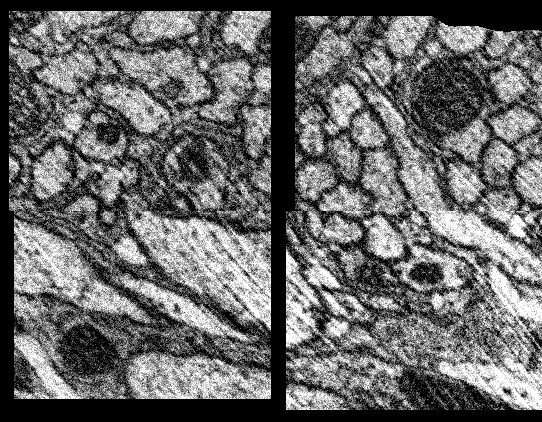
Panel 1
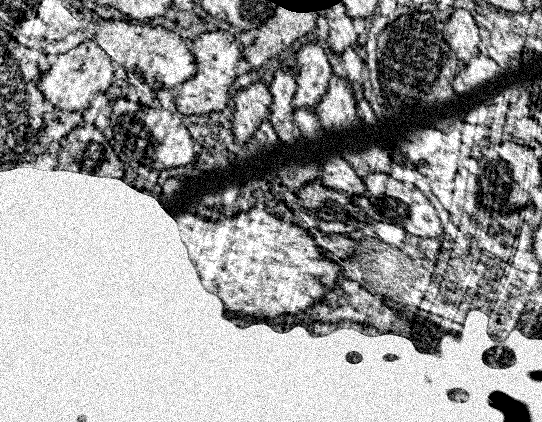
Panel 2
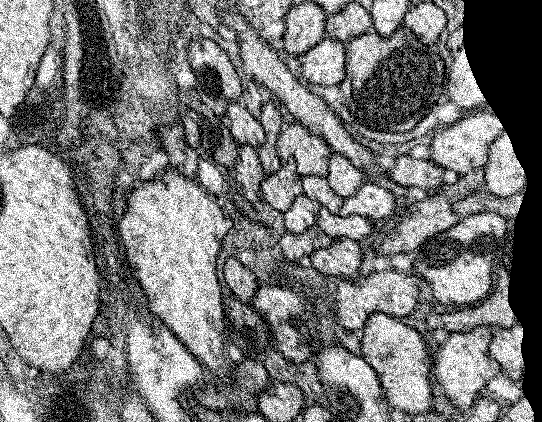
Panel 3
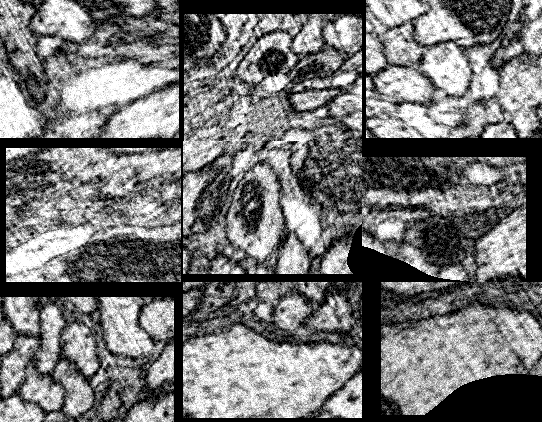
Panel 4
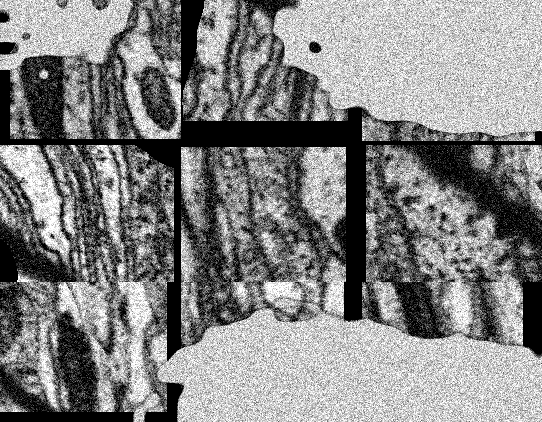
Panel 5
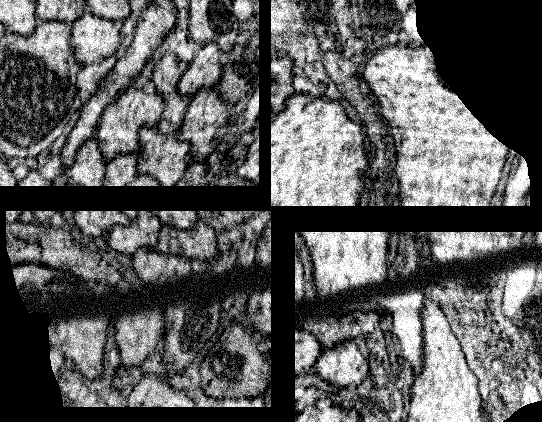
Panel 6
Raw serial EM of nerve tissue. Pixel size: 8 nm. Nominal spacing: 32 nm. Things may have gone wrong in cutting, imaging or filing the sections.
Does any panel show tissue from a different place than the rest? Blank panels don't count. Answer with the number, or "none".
5

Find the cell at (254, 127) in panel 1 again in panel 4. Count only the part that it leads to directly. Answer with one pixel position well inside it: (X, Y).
(80, 344)

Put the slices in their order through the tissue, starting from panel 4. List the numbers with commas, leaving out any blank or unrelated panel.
4, 2, 6, 3, 1

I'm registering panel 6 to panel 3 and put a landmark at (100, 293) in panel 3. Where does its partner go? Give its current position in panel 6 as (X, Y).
(398, 187)

